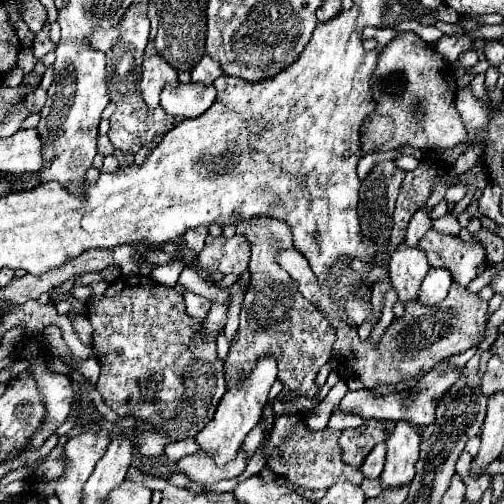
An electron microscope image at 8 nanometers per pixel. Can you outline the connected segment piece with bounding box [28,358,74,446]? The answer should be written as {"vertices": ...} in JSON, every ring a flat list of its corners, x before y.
{"vertices":[[44,358,34,360,30,374,36,378,48,410,44,422,28,442,28,446,40,446,70,416,72,402,74,402,74,384,68,376,50,372,44,364]]}

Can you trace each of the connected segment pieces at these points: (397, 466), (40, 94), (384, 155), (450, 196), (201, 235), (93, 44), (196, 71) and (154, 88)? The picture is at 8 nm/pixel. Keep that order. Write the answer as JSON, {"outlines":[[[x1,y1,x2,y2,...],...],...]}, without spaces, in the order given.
{"outlines":[[[400,420,396,422,396,428,392,436,386,440,388,454,386,454,386,466,382,472,384,488,390,486,402,486,410,484,416,474,416,462,418,462,418,448,420,448,420,432,414,424]],[[36,88,24,96,24,106,30,108,32,112,40,112,44,102,46,102,46,92,42,88]],[[391,150,386,152,377,151,363,155,357,165,357,175,359,179,363,181,368,176,376,162,384,160,396,160,401,156,402,154,398,150]],[[460,182,460,184,456,184,456,186,450,186,450,188,448,188,446,202,450,202,450,204,456,204,456,202,460,202,464,196,466,196,466,186]],[[200,226,200,228,194,228,194,230,188,230,184,236,182,236,182,242,192,250,192,254,200,254,202,248,204,248,204,240,208,236,208,228,206,226]],[[120,24,108,28,108,30,94,30,90,36,88,36,88,44,90,48,98,50,98,52,108,52,116,40,120,38]],[[202,56,202,60,192,68,192,82,202,82,202,84,212,84,220,74,222,74,222,68,220,64,216,64,210,56]],[[144,54,140,90,150,108,156,108,160,104,162,88,166,84,176,84,176,82,178,82,176,70,170,64,166,64,166,60,160,54,154,54,154,56]]]}

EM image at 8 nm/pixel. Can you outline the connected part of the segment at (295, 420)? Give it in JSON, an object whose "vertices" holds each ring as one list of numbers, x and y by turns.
{"vertices":[[292,414,292,416,276,416,274,428,270,432,270,438,266,440,266,456,268,456,268,466,292,480,298,486,310,488,310,490,326,490,336,482,352,482,352,484,362,484,364,474,342,462,342,452,338,446,338,438,340,432,332,432,332,430,320,430,320,432,310,432,306,428,306,420,300,414]]}

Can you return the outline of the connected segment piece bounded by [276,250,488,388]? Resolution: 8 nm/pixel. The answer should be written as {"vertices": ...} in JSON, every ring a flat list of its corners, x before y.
{"vertices":[[284,250,278,254,278,264,298,282,298,290,302,296,312,302,326,320,336,328,334,352,340,354,342,362,354,370,360,382,366,388,374,388,378,384,398,384,412,378,422,376,432,370,444,358,466,352,468,348,478,346,486,338,486,322,488,322,488,302,480,300,478,294,468,292,468,288,460,284,452,284,450,294,436,306,422,306,418,300,410,300,404,306,404,316,394,320,382,334,382,340,374,346,370,338,360,340,354,326,342,320,340,304,336,304,330,296,332,282,318,284,308,260,298,250]]}

